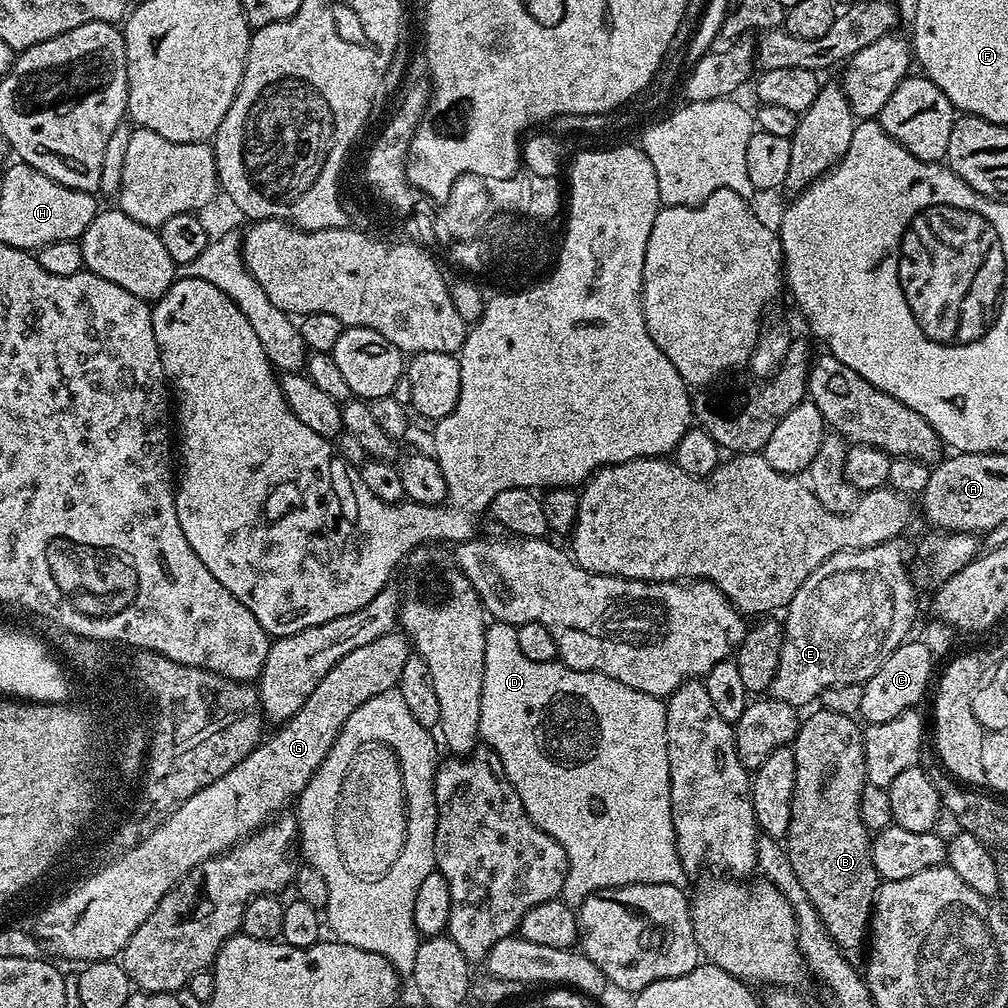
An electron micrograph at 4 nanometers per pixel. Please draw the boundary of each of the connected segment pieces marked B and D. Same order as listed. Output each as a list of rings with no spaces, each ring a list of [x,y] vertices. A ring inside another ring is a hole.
[[[816,710],[801,723],[791,745],[796,773],[786,837],[790,866],[802,882],[802,890],[810,894],[830,938],[853,962],[865,951],[872,904],[882,883],[872,861],[870,833],[860,817],[866,762],[864,734],[856,722],[846,714]]]
[[[492,622],[486,628],[486,654],[482,674],[482,714],[480,715],[479,739],[494,750],[500,759],[498,768],[504,779],[518,790],[526,814],[562,850],[566,850],[568,873],[562,893],[563,899],[573,906],[579,906],[591,892],[601,892],[603,888],[621,888],[627,884],[679,884],[683,885],[686,873],[680,864],[676,849],[674,822],[671,820],[671,778],[668,769],[668,743],[666,742],[666,704],[659,696],[651,696],[642,690],[634,690],[601,672],[583,672],[568,668],[564,664],[550,662],[530,662],[522,650],[518,650],[518,634],[511,624]],[[588,744],[596,744],[594,766],[588,764]]]

